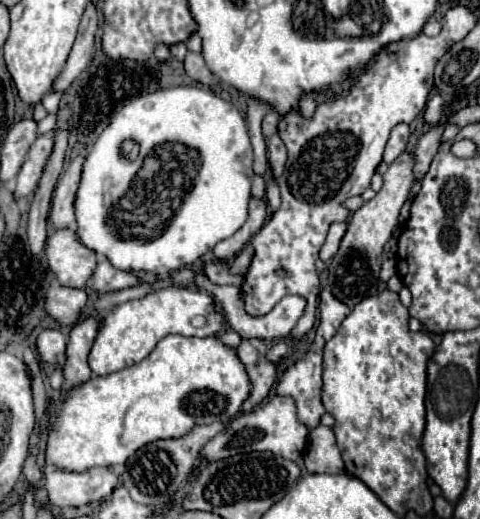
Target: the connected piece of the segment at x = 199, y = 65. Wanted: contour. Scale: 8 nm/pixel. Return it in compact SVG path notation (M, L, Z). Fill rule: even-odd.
M188 52L184 60L184 69L186 74L198 82L202 82L204 86L214 86L214 74L208 70L208 66L204 64L204 58L198 52Z

